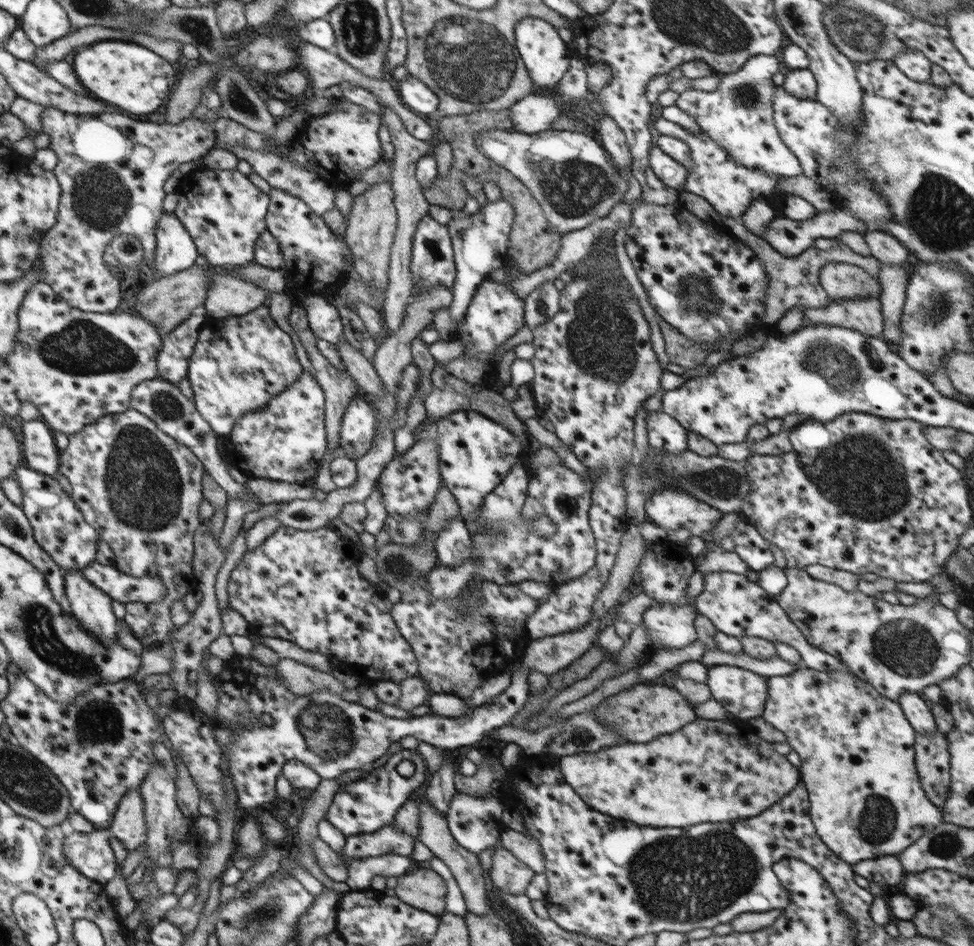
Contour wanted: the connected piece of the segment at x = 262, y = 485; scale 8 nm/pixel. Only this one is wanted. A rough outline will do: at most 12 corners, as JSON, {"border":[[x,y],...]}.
{"border":[[269,478],[245,483],[262,505],[313,499],[315,487]]}

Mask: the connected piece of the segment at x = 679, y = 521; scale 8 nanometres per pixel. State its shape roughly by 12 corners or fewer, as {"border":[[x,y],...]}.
{"border":[[666,486],[645,507],[667,532],[711,533],[724,514]]}

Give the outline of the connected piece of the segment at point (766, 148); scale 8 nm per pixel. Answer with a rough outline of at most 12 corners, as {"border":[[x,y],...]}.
{"border":[[776,56],[676,105],[739,164],[802,175],[774,124]]}

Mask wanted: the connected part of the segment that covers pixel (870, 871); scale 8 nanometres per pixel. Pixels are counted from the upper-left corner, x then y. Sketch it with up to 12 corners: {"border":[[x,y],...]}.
{"border":[[897,855],[854,863],[852,870],[869,882],[901,884],[904,868]]}

